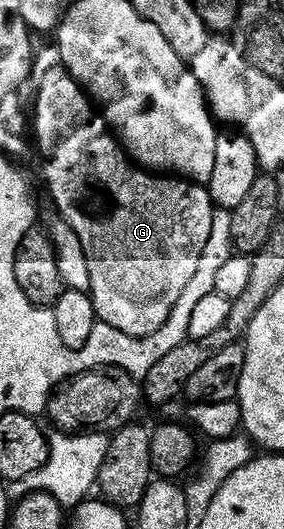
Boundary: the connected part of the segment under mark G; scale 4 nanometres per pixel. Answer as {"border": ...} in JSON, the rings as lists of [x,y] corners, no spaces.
{"border":[[[53,68],[43,71],[39,77],[40,87],[36,90],[36,146],[40,149],[41,160],[44,161],[44,182],[48,185],[48,194],[52,197],[57,212],[64,217],[65,224],[72,229],[71,237],[84,254],[90,276],[87,293],[92,299],[96,317],[103,325],[114,328],[131,338],[150,336],[154,332],[158,332],[162,328],[162,324],[166,324],[166,320],[170,318],[170,312],[174,310],[174,304],[178,304],[182,292],[186,292],[186,284],[190,284],[190,280],[194,280],[194,272],[198,272],[198,260],[202,260],[202,248],[206,248],[206,240],[210,238],[212,231],[214,217],[212,197],[208,195],[208,191],[203,185],[193,184],[187,180],[177,180],[172,176],[153,176],[133,165],[122,153],[117,139],[109,133],[105,123],[103,121],[96,122],[95,116],[92,115],[93,103],[84,93],[83,88],[68,75],[67,70]]]}

